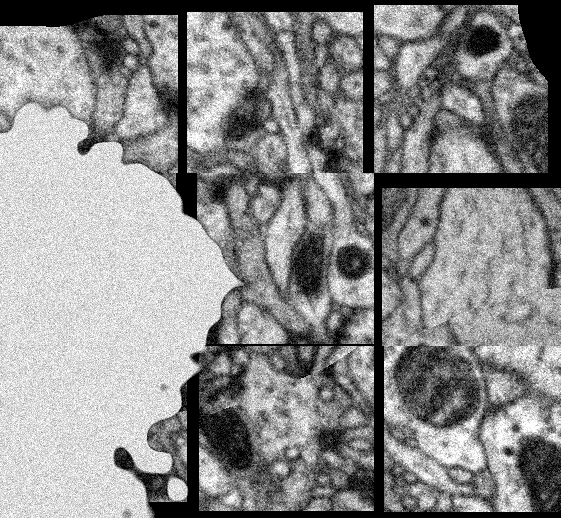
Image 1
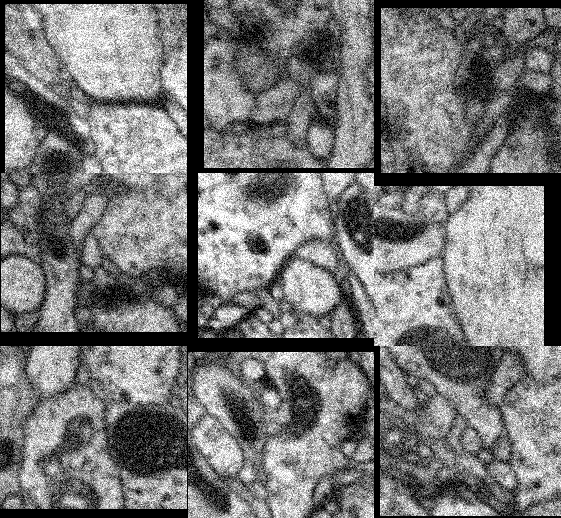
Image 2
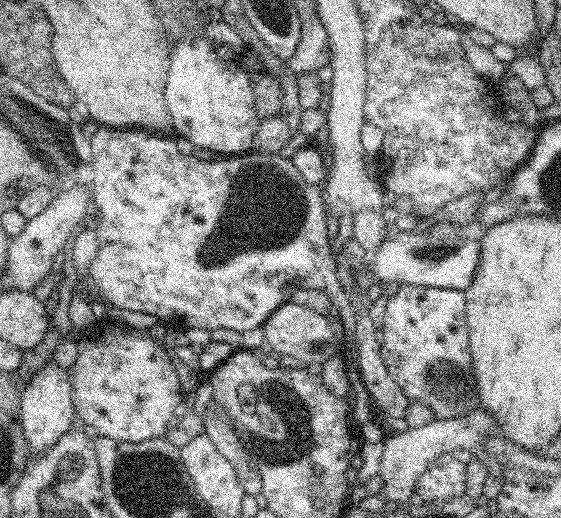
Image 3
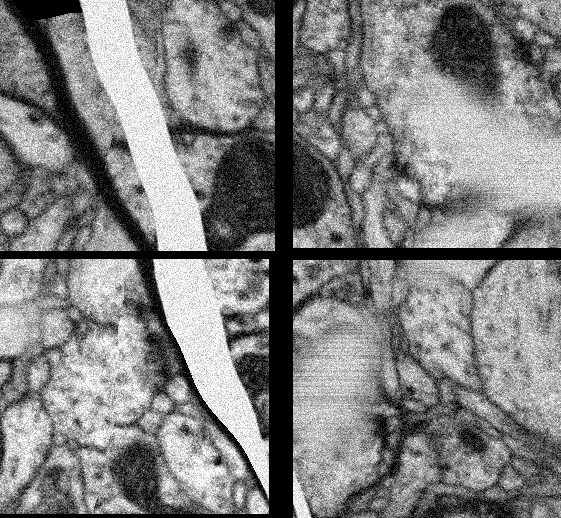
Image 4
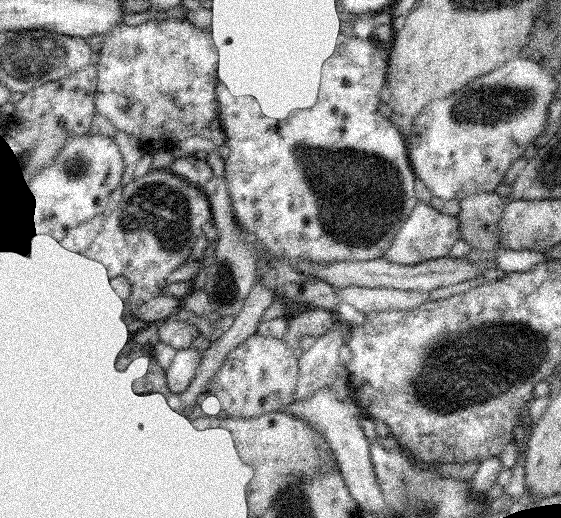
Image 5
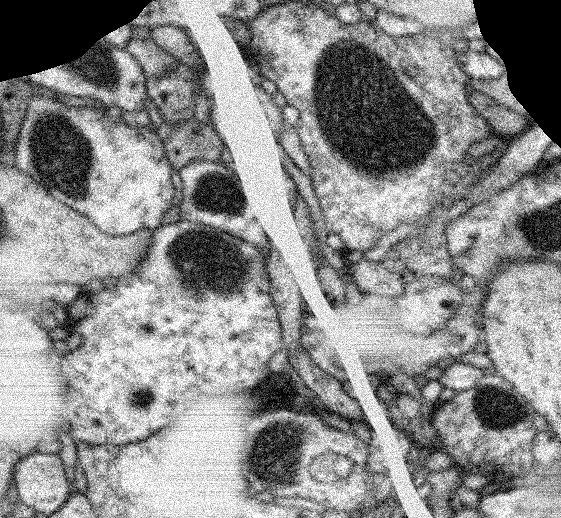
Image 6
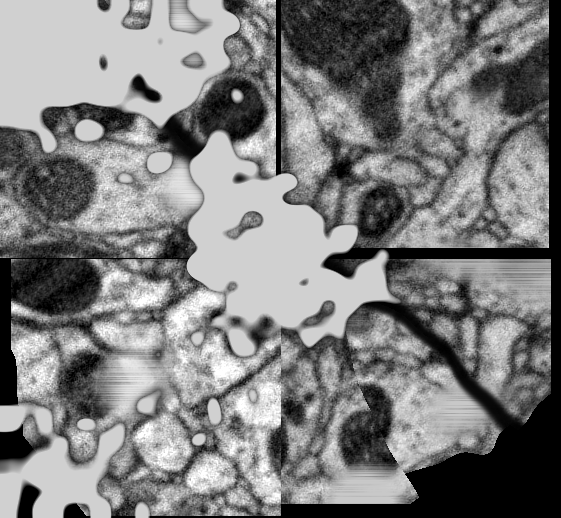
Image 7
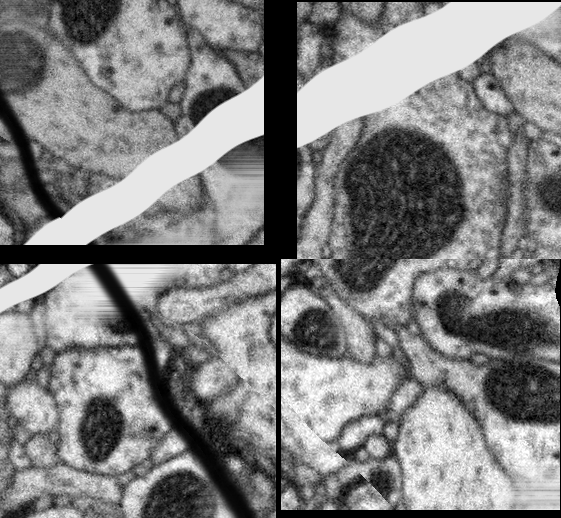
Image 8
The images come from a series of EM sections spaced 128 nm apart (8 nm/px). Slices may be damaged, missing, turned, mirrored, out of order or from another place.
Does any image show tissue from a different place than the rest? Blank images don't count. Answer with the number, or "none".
none

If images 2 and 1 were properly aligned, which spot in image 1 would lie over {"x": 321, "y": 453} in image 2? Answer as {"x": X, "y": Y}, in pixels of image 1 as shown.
{"x": 308, "y": 484}

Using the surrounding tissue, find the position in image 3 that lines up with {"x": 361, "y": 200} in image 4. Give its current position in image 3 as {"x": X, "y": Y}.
{"x": 343, "y": 224}

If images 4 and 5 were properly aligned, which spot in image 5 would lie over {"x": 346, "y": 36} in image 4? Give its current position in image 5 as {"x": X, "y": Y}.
{"x": 516, "y": 250}

